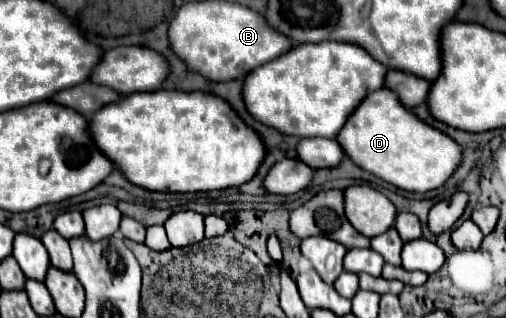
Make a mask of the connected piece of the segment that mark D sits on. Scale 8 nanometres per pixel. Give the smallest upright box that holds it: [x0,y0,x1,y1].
[336,89,462,193]

